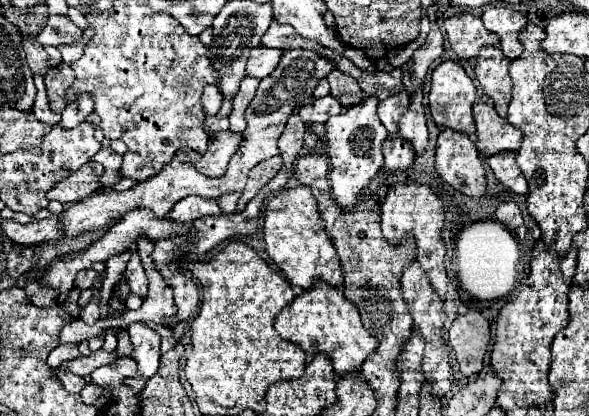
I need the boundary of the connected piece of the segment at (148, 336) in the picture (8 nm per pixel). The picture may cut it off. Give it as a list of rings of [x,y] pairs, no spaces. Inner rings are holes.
[[[134,322],[128,326],[128,334],[132,338],[132,354],[130,358],[138,364],[138,370],[132,378],[126,378],[124,384],[136,390],[136,394],[142,392],[146,382],[156,374],[160,364],[161,338],[152,328],[144,326],[142,322]]]

